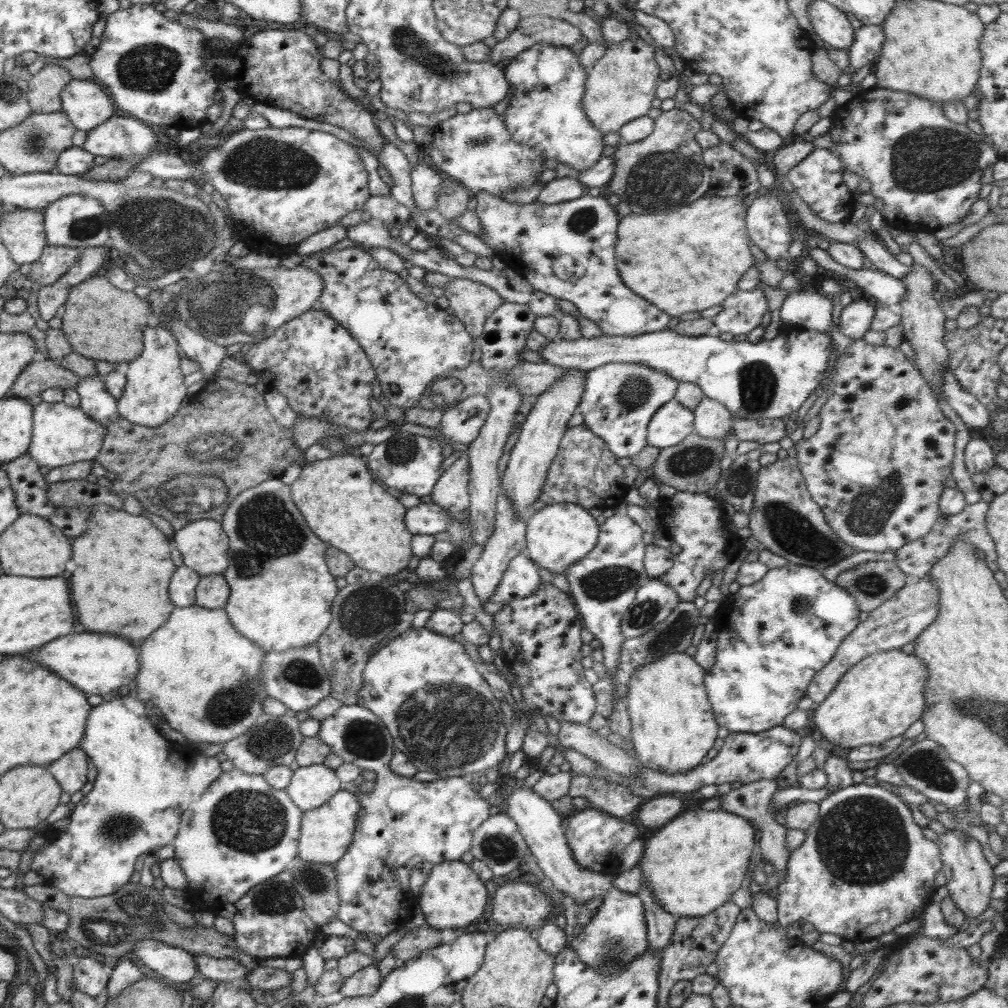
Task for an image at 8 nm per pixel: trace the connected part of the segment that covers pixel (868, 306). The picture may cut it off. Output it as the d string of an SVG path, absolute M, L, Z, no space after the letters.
M866 299L852 301L842 309L839 329L853 341L862 339L875 317L875 305Z

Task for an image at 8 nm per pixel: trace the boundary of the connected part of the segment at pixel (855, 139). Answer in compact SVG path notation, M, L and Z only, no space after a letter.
M874 86L838 106L832 116L829 132L836 144L832 151L840 157L843 166L866 178L872 187L872 196L884 204L881 214L886 223L910 233L918 230L936 232L968 217L972 205L979 200L982 187L980 178L984 170L999 159L984 136L974 133L965 124L952 122L944 116L939 103L889 88Z

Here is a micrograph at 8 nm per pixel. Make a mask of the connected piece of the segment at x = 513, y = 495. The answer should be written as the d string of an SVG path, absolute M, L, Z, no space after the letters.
M568 368L564 376L559 376L546 392L537 396L537 401L521 424L520 435L511 449L508 466L501 476L501 488L511 498L513 508L519 516L527 517L532 504L539 499L546 474L560 448L560 441L568 428L568 420L577 411L582 393L585 389L585 380L588 370Z

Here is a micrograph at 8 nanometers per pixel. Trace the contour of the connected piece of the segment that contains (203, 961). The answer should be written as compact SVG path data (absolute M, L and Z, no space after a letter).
M194 955L194 961L196 961L197 974L217 983L245 978L249 971L237 960L230 958L216 959L205 955Z

